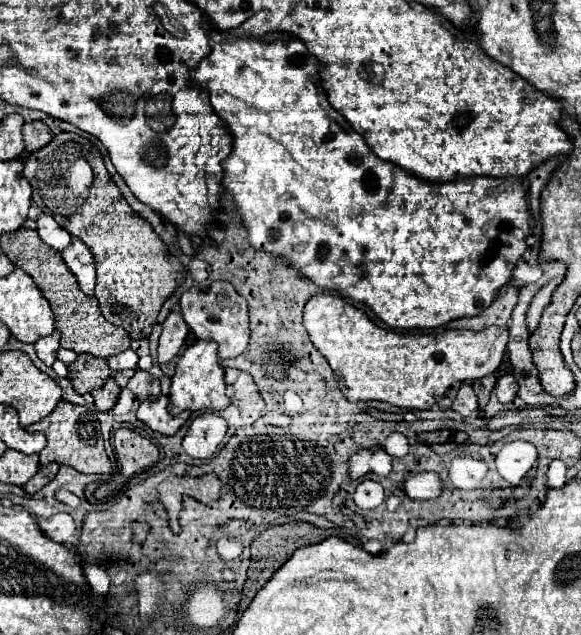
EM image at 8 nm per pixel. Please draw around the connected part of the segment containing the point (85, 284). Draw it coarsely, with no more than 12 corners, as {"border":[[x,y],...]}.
{"border":[[73,237],[61,255],[81,291],[95,295],[95,261]]}

